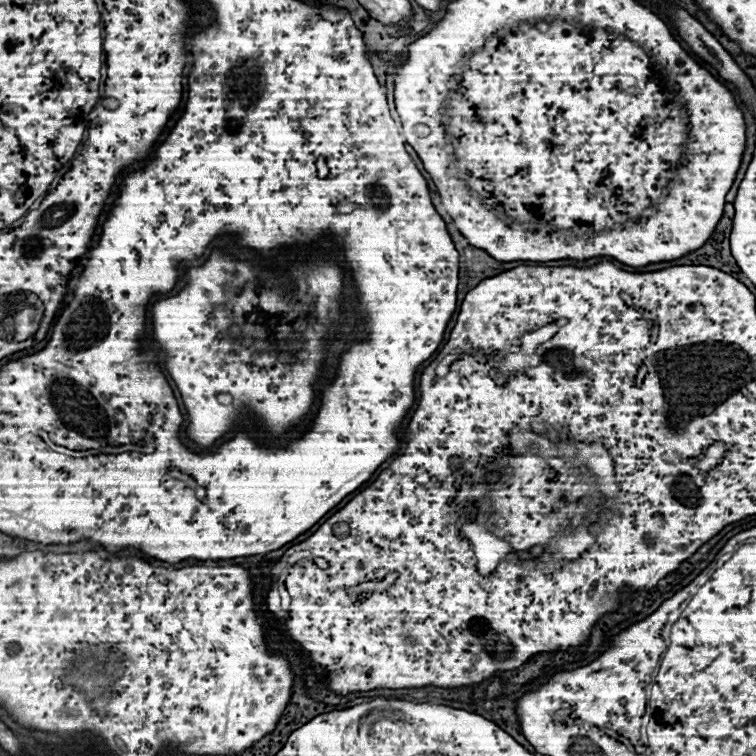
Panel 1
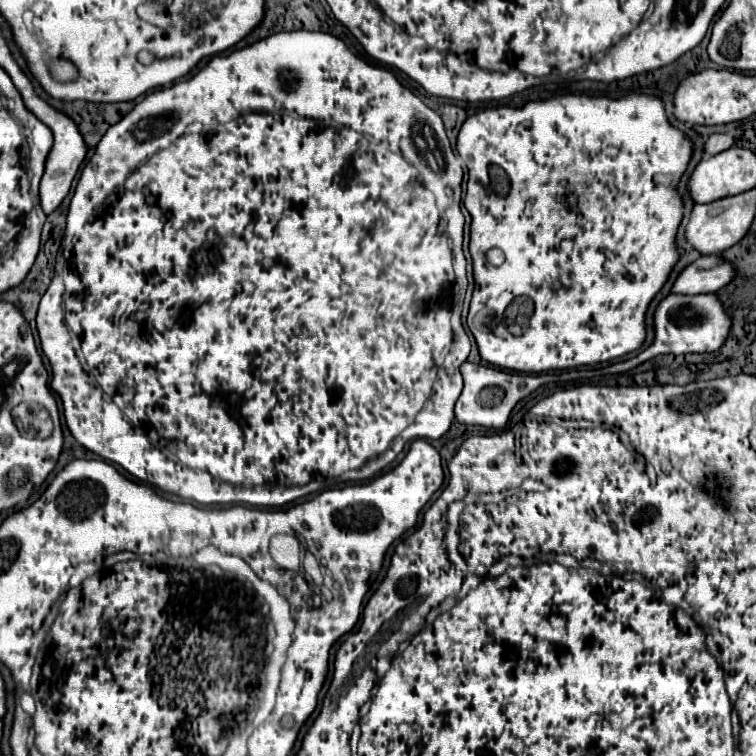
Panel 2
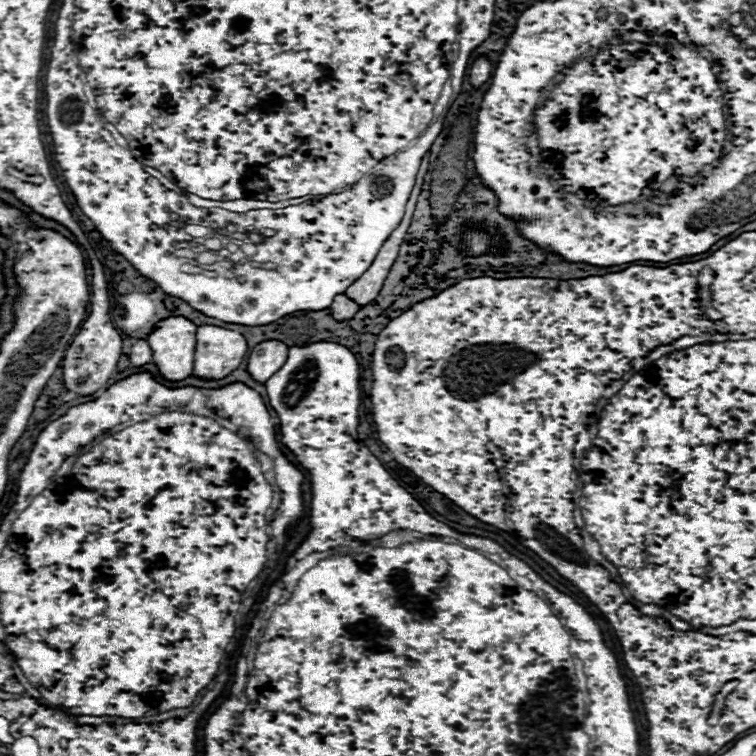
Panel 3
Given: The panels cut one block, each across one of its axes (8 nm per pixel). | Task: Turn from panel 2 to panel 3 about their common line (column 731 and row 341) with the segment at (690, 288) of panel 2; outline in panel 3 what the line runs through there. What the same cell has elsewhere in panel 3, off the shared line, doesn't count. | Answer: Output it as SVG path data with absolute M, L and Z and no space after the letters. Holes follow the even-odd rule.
M266 340L252 348L248 356L248 372L254 380L266 382L274 372L278 372L286 362L288 346L280 340Z

